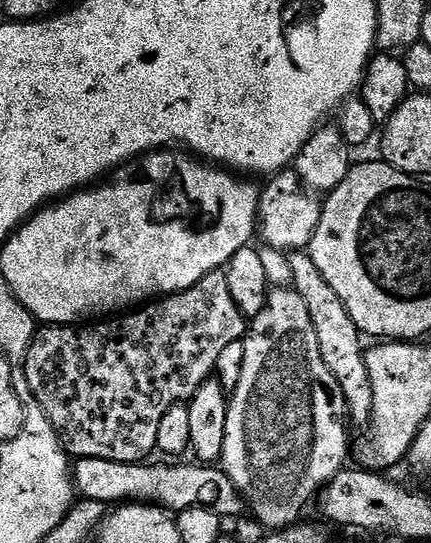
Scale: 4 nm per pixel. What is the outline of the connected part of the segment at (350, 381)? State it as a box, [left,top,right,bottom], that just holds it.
[288,249,374,424]

